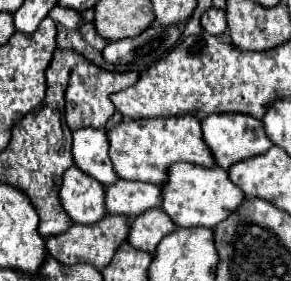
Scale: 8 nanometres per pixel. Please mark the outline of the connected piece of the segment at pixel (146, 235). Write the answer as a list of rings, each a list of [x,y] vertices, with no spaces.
[[[152,208],[134,218],[128,242],[138,250],[146,250],[154,254],[160,240],[174,230],[176,230],[176,224],[172,222],[172,218],[168,218],[168,214],[164,214],[164,210]]]

